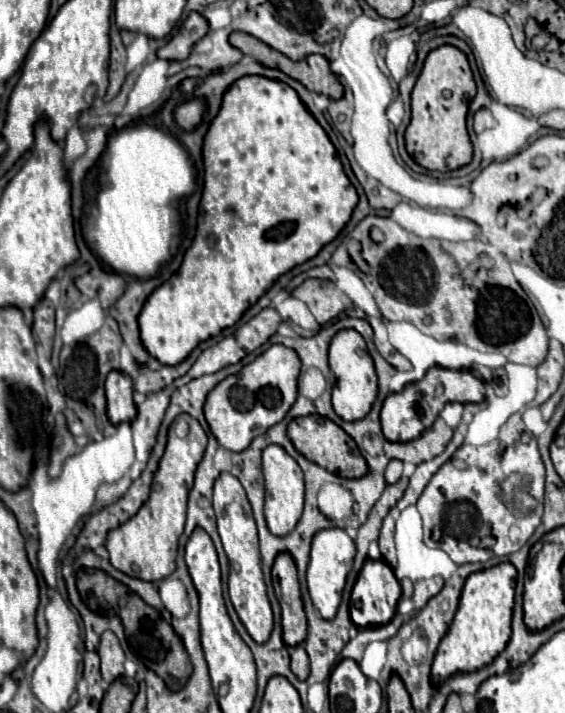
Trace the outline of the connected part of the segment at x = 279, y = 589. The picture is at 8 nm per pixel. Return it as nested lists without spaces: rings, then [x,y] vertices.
[[[280,553],[272,567],[272,583],[282,605],[282,627],[286,645],[296,647],[306,639],[306,613],[296,577],[296,563],[290,553]]]

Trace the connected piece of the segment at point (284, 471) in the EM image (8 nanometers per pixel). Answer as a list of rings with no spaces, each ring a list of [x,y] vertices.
[[[268,445],[262,453],[262,471],[264,471],[264,487],[266,492],[264,504],[264,516],[270,533],[284,537],[288,535],[300,515],[302,515],[302,507],[304,507],[304,473],[300,469],[300,465],[280,447],[280,445]]]

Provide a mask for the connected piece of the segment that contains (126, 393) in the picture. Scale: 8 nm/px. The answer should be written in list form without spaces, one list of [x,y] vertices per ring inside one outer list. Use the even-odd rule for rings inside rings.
[[[112,369],[106,379],[106,399],[108,399],[108,415],[112,423],[132,421],[136,415],[136,405],[132,399],[134,383],[122,371]]]

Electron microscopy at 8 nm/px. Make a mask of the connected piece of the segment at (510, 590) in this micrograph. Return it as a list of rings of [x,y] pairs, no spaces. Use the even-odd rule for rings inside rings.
[[[500,563],[490,569],[472,573],[460,595],[460,605],[450,623],[442,643],[436,651],[432,663],[432,675],[440,681],[458,671],[476,671],[494,661],[494,657],[504,651],[510,639],[512,607],[514,607],[514,587],[516,587],[516,567],[512,563]]]

